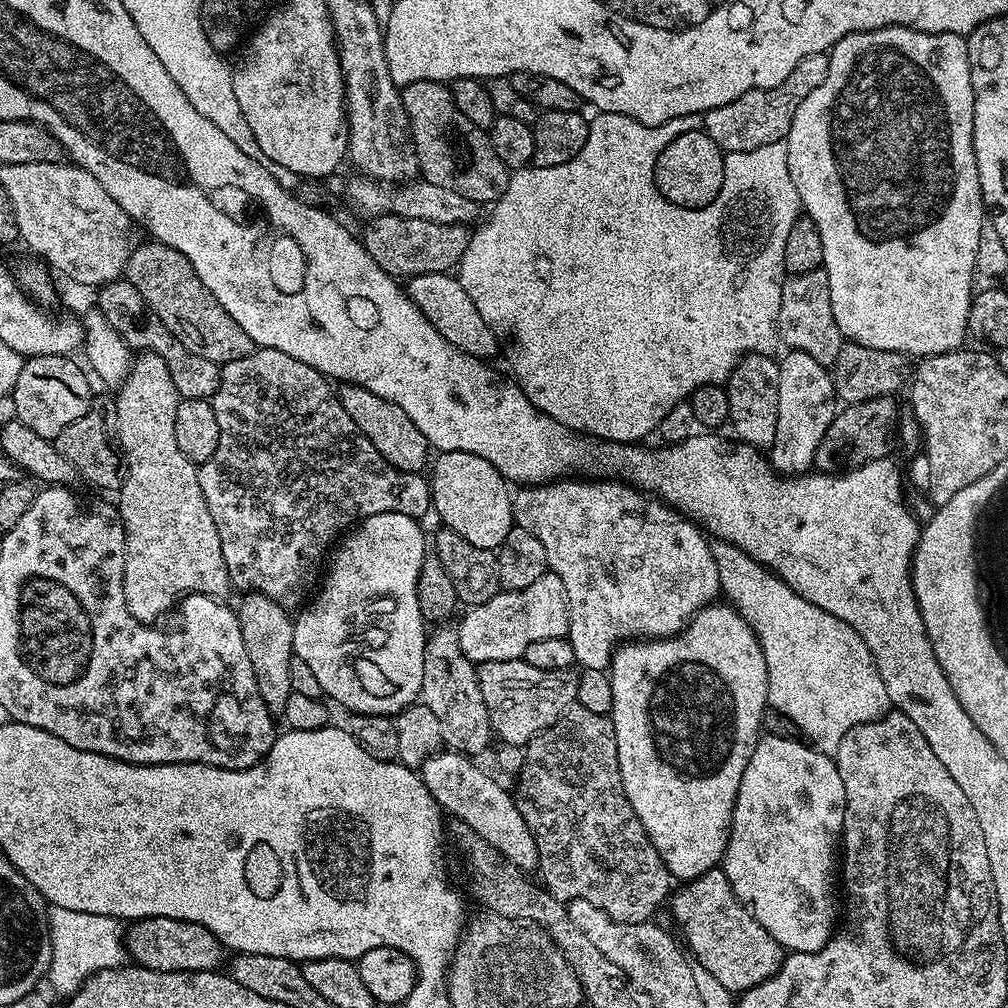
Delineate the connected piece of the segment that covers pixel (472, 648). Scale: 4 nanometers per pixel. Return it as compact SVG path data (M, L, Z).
M551 570L545 572L538 582L526 586L526 590L517 592L501 591L490 602L471 605L464 617L459 617L458 631L460 633L460 645L466 654L477 665L482 662L498 662L499 660L519 660L523 657L526 646L530 642L538 642L542 638L558 638L568 635L568 599L566 598L566 586L562 586L562 578Z

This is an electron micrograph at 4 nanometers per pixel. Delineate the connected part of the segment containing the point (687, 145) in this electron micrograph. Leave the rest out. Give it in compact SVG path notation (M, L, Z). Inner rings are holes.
M702 130L673 135L656 156L656 185L671 204L697 210L715 204L724 185L724 157L720 147Z

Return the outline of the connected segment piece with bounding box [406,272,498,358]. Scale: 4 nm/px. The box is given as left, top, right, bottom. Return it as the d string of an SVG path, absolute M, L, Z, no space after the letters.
M440 272L413 276L407 281L406 291L409 298L418 306L418 310L426 314L434 330L438 330L438 334L446 338L446 342L458 346L466 354L481 358L492 358L488 356L498 352L498 341L494 330L490 330L486 318L478 314L478 306L474 306L470 294L466 294L466 290L455 275Z

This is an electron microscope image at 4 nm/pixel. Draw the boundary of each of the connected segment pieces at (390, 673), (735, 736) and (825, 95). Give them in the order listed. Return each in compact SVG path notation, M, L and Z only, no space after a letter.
M387 512L386 514L374 514L370 518L359 521L343 537L344 545L340 549L337 547L331 553L330 563L326 568L326 575L319 585L320 593L316 596L316 601L312 605L309 603L303 609L304 613L294 620L294 656L295 659L306 662L310 666L310 671L314 673L314 678L318 678L318 686L322 686L324 696L327 699L337 700L344 708L349 708L349 713L361 716L390 716L395 717L396 713L406 710L412 704L420 700L420 687L422 686L422 674L424 673L424 646L426 643L426 621L422 610L418 606L418 578L424 565L426 549L424 549L424 532L420 529L421 521L415 516L398 514L397 512Z
M713 602L702 609L695 618L689 620L688 625L676 636L665 636L658 640L644 638L639 642L625 642L619 645L612 653L610 675L614 690L614 706L610 719L618 742L618 766L622 774L622 786L626 798L634 806L634 814L638 814L650 842L654 842L671 876L679 879L681 876L681 881L684 882L698 878L709 872L711 868L717 867L724 859L724 852L728 848L728 833L732 830L732 811L738 798L738 786L742 782L746 762L750 762L754 754L756 741L762 736L760 719L764 716L764 708L769 707L768 675L762 646L754 630L746 622L746 618L742 618L731 604Z
M895 24L889 28L879 28L878 30L866 30L865 32L851 32L846 34L835 44L832 51L828 53L830 70L826 74L822 86L817 86L807 98L802 98L798 110L794 110L794 122L790 122L788 131L788 161L790 162L790 178L794 178L794 186L798 190L800 207L818 226L818 234L822 238L822 254L824 255L823 269L828 275L830 282L830 310L834 310L834 322L838 326L841 337L845 341L860 343L862 346L873 347L874 350L894 350L895 352L905 352L909 358L923 358L942 354L943 352L954 352L965 343L964 336L969 335L968 315L974 295L972 288L972 276L977 275L976 255L978 254L978 238L982 234L982 226L986 223L986 205L980 193L980 183L978 182L978 166L976 165L976 155L972 145L972 131L974 130L974 86L970 78L970 62L968 61L968 42L965 37L958 34L930 34L929 32L919 32L913 28L903 28Z

